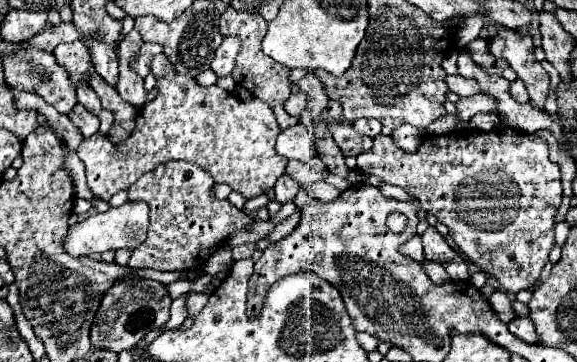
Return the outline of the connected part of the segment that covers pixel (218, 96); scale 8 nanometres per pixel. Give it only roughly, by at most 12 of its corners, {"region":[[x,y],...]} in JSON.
{"region":[[154,55],[158,97],[130,139],[78,147],[110,201],[170,159],[246,199],[288,159],[264,101],[242,101]]}

